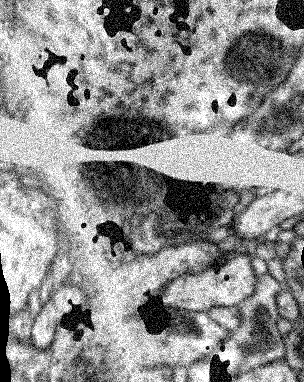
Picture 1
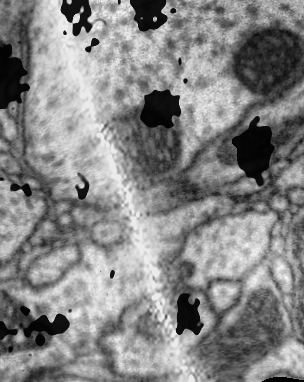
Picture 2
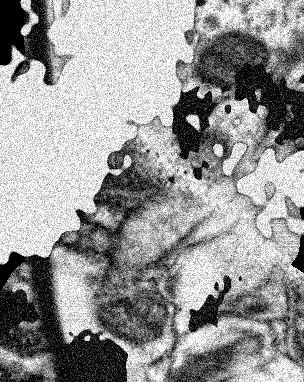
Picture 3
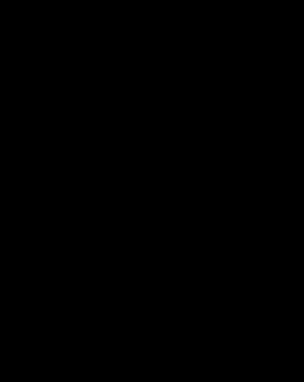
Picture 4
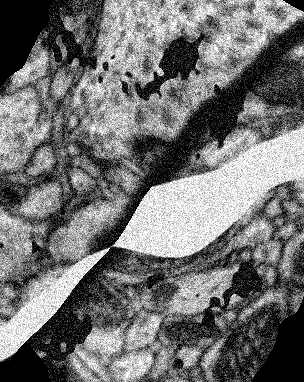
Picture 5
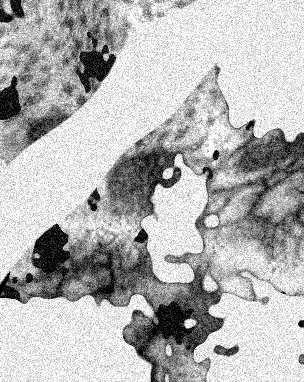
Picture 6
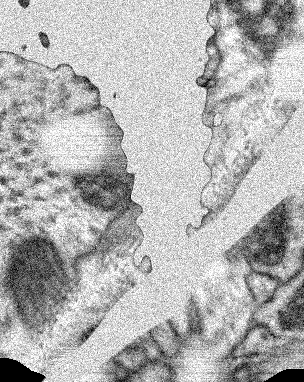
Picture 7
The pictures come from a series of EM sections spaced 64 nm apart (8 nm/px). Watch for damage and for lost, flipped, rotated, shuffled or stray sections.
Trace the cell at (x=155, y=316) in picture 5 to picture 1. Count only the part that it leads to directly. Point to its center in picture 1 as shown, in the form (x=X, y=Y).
(x=227, y=317)

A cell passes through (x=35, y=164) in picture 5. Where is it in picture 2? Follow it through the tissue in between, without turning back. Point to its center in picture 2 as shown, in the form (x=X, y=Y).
(x=47, y=229)

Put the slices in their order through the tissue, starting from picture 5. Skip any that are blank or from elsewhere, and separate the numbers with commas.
5, 3, 7, 2, 6, 1

